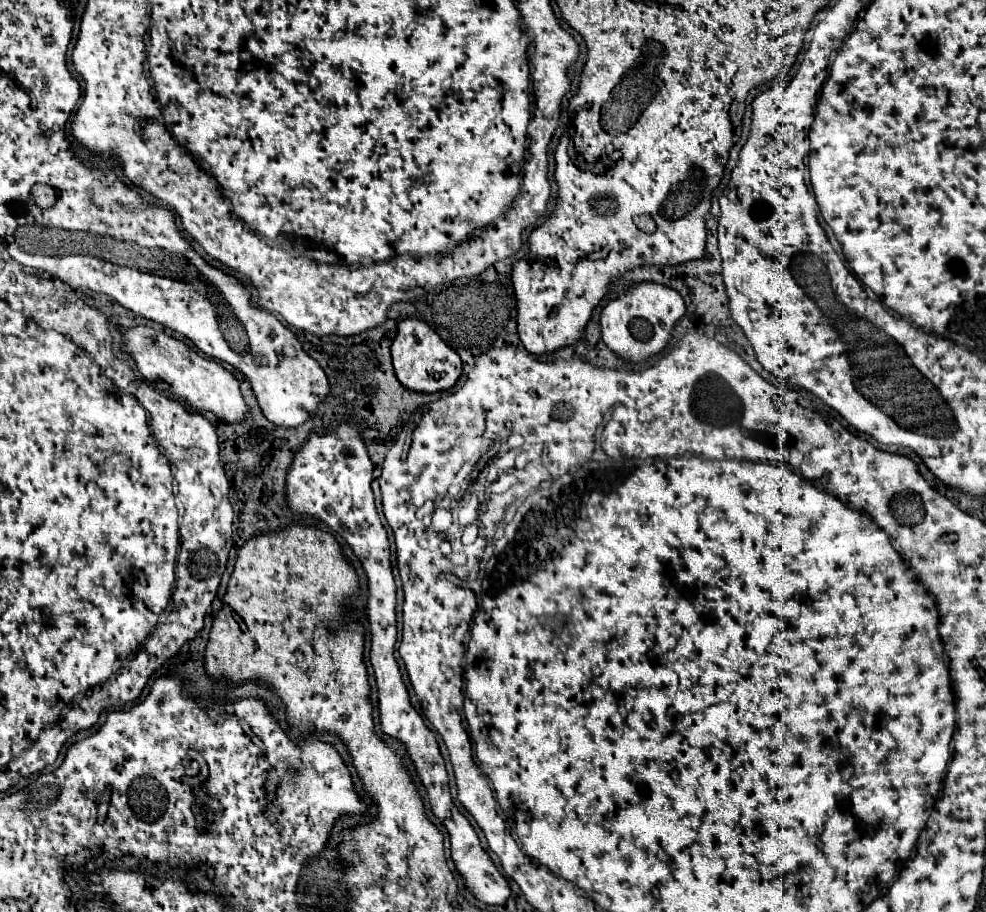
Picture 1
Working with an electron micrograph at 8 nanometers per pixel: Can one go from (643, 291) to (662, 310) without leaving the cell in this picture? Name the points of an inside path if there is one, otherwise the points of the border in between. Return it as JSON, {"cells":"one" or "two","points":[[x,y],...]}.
{"cells":"one","points":[[649,309]]}

